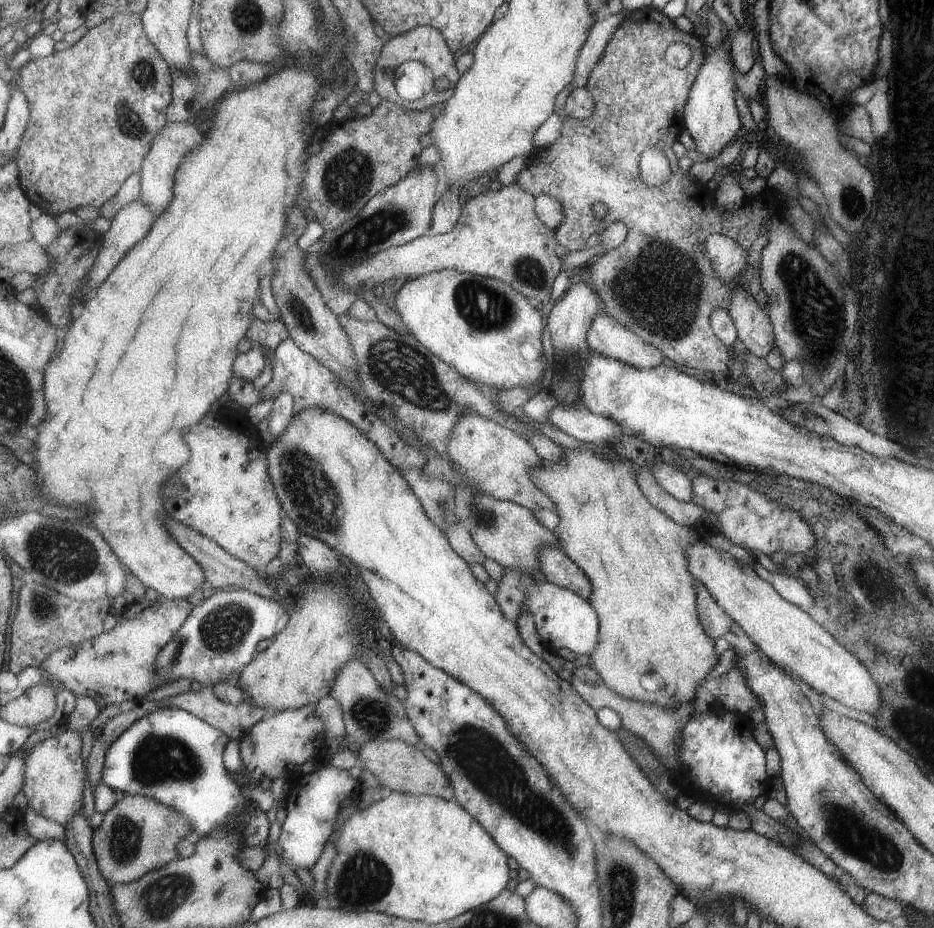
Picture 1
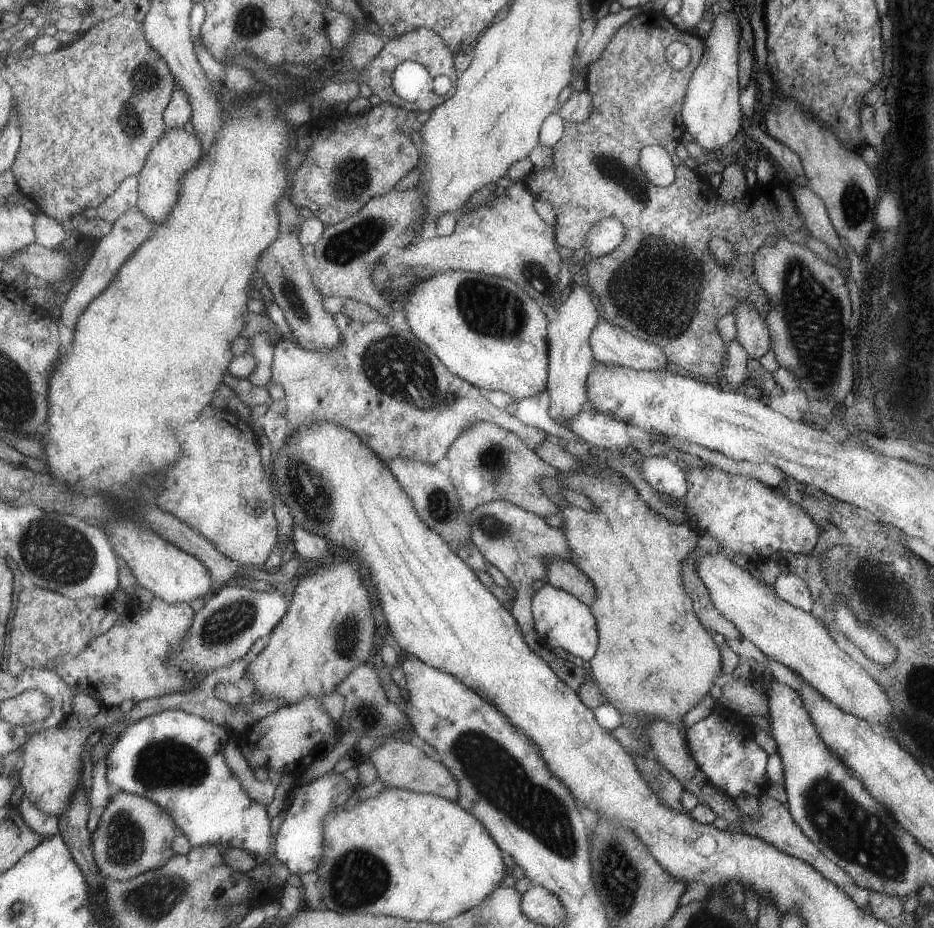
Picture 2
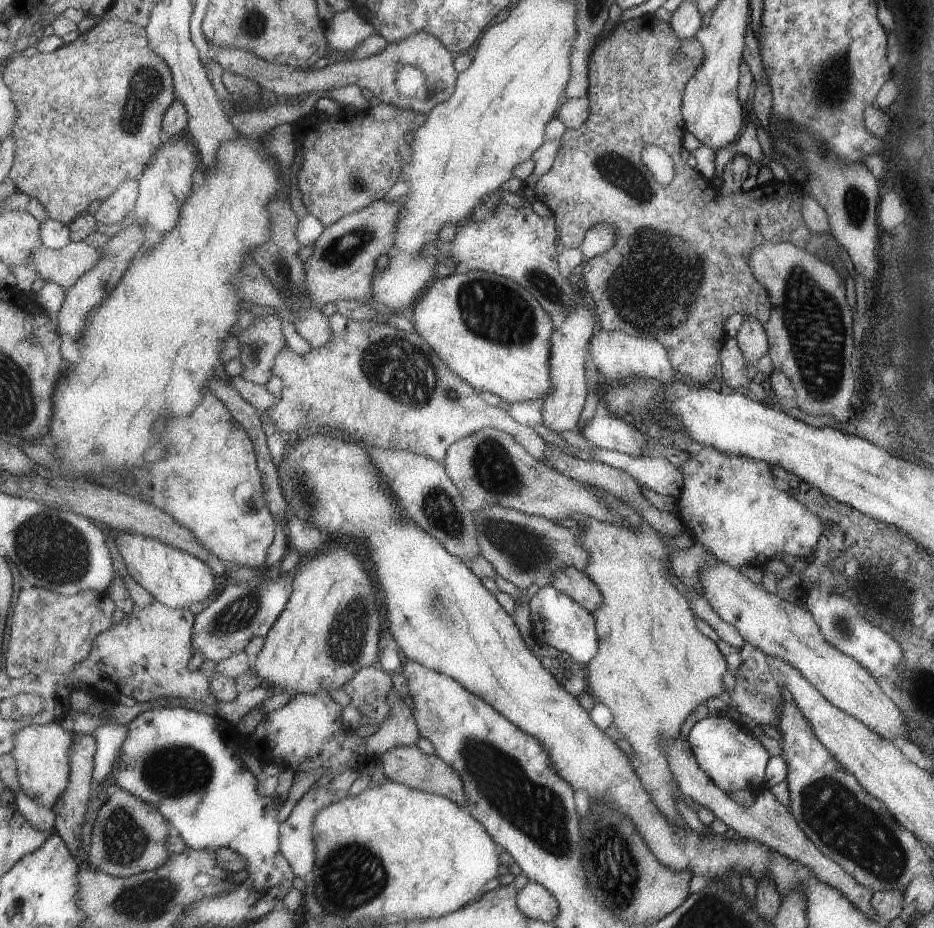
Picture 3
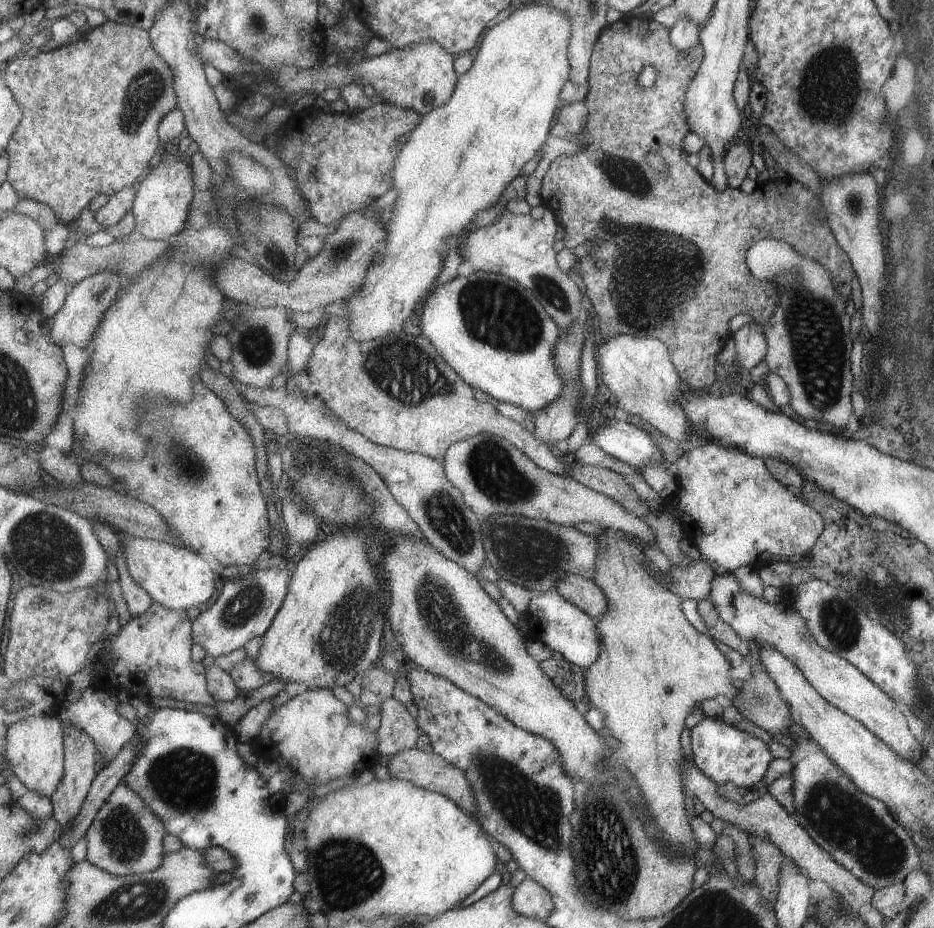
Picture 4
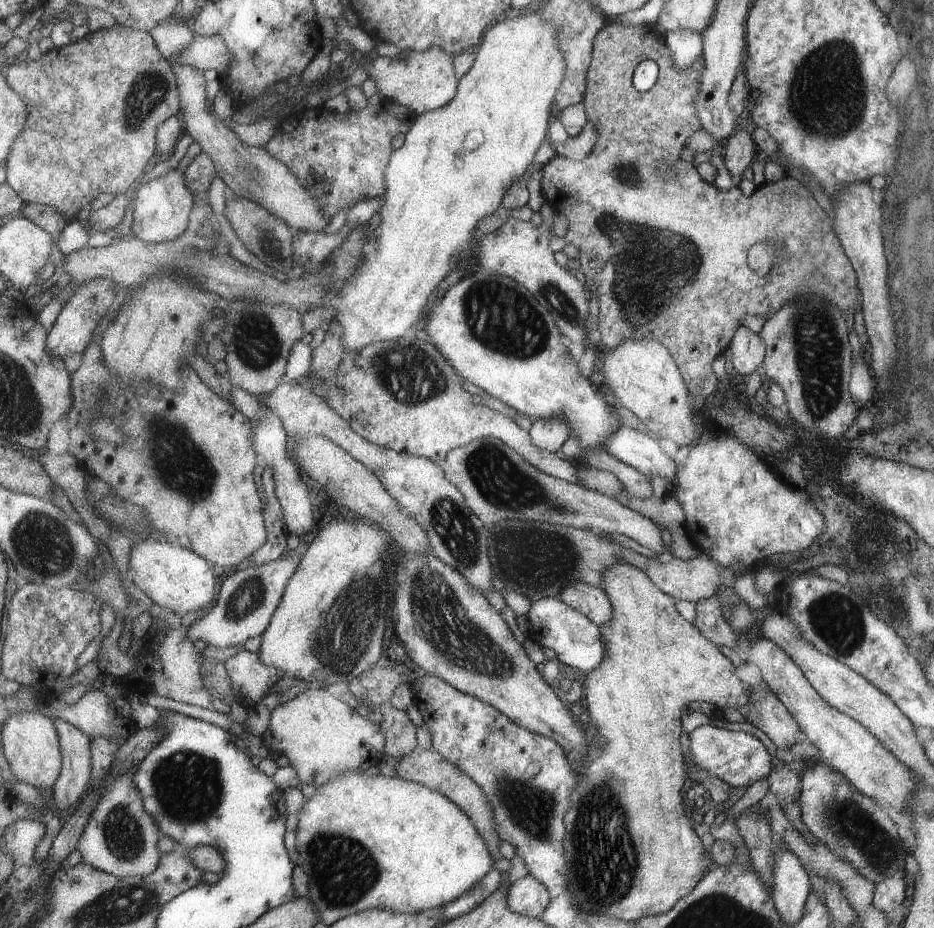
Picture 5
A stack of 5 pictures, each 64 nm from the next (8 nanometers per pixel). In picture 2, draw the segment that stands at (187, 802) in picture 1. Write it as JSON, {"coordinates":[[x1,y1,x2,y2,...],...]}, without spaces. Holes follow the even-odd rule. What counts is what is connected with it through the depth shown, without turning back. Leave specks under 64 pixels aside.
{"coordinates":[[165,710,131,724,125,734,121,734,109,758,109,780,123,792,153,800,159,808,169,812,177,828,191,840,193,848,239,848,255,854,261,866,269,862,273,866,269,882,255,880,255,896,245,902,247,912,251,912,279,900,293,872,275,856,277,838,267,806,249,796,227,764,225,746,231,740,233,734,229,734,227,726,191,712]]}

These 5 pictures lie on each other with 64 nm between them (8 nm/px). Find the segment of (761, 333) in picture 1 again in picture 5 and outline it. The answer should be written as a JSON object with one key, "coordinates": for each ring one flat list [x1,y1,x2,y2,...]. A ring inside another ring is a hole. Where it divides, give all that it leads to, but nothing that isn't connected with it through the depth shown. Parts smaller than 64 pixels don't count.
{"coordinates":[[737,328,731,340,731,348,727,354,727,366,733,368,735,374,745,376,753,374,765,360,765,344,759,334,749,328]]}

